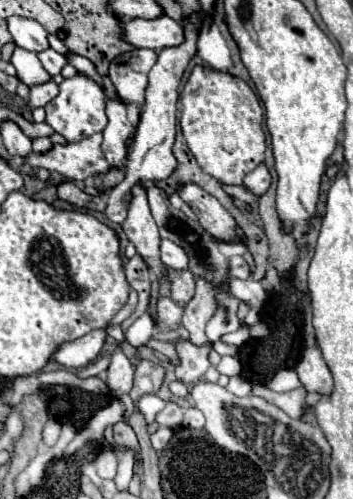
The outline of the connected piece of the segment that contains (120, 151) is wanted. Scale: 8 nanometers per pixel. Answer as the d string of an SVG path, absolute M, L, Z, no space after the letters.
M117 98L107 100L107 116L109 116L109 124L103 130L103 146L107 146L109 152L105 158L111 166L123 168L127 162L125 142L129 136L135 134L135 126L131 126L131 122L127 120L125 104Z

